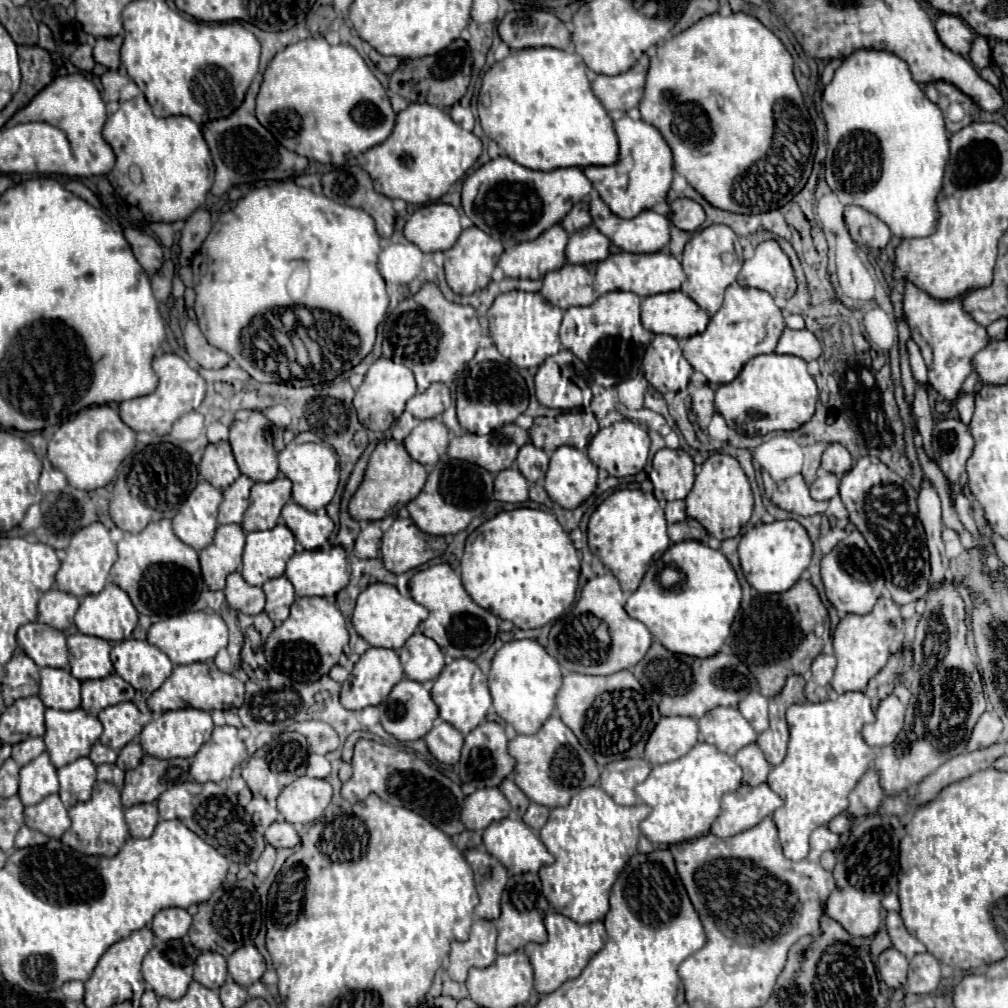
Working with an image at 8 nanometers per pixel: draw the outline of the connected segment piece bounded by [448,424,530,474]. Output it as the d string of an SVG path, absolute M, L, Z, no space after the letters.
M506 424L500 430L490 432L486 436L473 433L454 438L448 446L448 456L458 460L468 460L496 474L514 464L518 450L528 440L530 440L528 430L516 424Z

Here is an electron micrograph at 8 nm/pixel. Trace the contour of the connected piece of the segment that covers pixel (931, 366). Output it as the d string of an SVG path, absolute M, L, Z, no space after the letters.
M908 280L904 286L904 314L908 318L912 338L920 346L924 362L928 366L928 382L934 384L934 390L946 402L958 402L960 388L966 376L974 370L972 360L976 352L980 352L990 342L986 328L976 324L976 320L964 312L962 300L964 294L952 300L936 300Z

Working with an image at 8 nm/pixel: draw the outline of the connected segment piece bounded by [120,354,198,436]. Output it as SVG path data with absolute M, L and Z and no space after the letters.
M162 354L162 356L154 358L154 372L160 378L158 388L148 396L140 396L140 398L122 402L120 404L120 418L134 432L148 432L148 434L164 436L170 432L172 424L180 416L188 414L192 410L192 396L194 396L194 384L196 384L198 372L192 370L188 366L188 362L184 358L180 358L178 354Z

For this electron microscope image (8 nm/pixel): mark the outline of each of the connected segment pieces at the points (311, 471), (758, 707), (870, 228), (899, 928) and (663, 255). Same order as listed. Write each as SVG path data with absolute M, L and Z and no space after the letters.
M304 432L294 436L294 440L286 444L286 448L278 454L278 464L282 474L292 482L292 498L296 504L310 512L316 512L330 504L340 480L340 466L334 448L322 444L314 434Z
M750 692L740 702L740 712L758 734L768 728L768 700L760 692Z
M846 206L844 222L848 226L852 240L858 242L860 246L884 250L886 244L890 242L892 236L890 228L880 218L876 218L874 214L860 206Z
M888 912L886 916L886 928L888 928L888 934L890 934L890 940L892 940L892 946L902 952L908 960L920 952L924 952L924 944L914 938L912 934L908 934L908 930L904 928L902 924L902 918L898 912Z
M616 252L616 254L610 254L606 260L598 262L596 276L594 276L594 288L598 294L606 294L612 290L630 290L644 298L644 296L652 296L660 292L680 290L684 280L686 280L684 270L670 252L652 252L652 254Z

